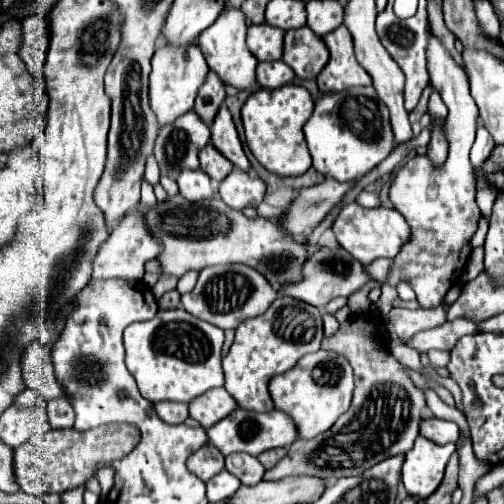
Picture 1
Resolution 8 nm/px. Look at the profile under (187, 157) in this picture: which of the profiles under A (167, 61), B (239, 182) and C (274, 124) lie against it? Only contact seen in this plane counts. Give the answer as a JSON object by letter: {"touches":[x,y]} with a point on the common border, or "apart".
{"A":{"touches":[176,118]},"B":"apart","C":"apart"}

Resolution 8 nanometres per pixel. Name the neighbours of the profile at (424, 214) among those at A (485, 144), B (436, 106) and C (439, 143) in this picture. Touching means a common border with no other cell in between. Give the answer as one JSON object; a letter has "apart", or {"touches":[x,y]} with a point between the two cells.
{"A":{"touches":[471,147]},"B":{"touches":[443,102]},"C":{"touches":[447,148]}}

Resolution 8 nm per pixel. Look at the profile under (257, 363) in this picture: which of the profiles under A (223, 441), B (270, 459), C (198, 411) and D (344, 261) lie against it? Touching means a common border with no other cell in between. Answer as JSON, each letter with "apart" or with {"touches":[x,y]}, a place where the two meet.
{"A":{"touches":[255,411]},"B":"apart","C":{"touches":[231,395]},"D":{"touches":[301,300]}}

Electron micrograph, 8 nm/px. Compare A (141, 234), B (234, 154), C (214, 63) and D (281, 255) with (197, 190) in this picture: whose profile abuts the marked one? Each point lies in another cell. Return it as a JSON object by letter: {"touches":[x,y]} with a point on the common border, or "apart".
{"A":"apart","B":"apart","C":"apart","D":{"touches":[193,201]}}

